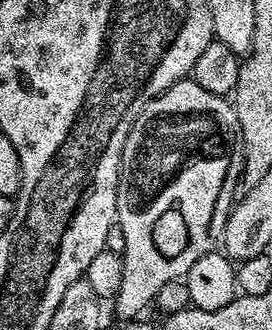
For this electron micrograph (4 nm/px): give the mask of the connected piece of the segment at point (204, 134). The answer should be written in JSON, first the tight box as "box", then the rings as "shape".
{"box":[113,77,239,314],"shape":[[[185,77],[179,82],[174,82],[172,86],[169,87],[165,92],[161,92],[157,95],[153,100],[149,100],[145,104],[145,108],[141,113],[138,114],[135,118],[135,122],[131,125],[131,131],[129,132],[129,136],[125,140],[125,144],[123,145],[123,151],[121,152],[121,160],[119,161],[119,183],[117,184],[117,204],[115,205],[115,209],[117,211],[117,230],[120,230],[123,233],[123,250],[121,249],[121,261],[123,263],[123,279],[121,280],[121,284],[119,285],[119,291],[114,296],[113,305],[116,306],[117,309],[120,310],[123,314],[139,314],[143,310],[143,306],[147,306],[156,301],[158,296],[158,290],[165,284],[169,284],[170,282],[182,279],[189,268],[193,266],[193,264],[201,257],[205,256],[211,249],[211,229],[214,228],[215,222],[217,224],[222,224],[227,221],[227,216],[231,212],[231,208],[233,205],[233,197],[231,198],[231,193],[234,192],[235,186],[235,178],[231,175],[231,149],[236,149],[237,146],[237,135],[239,132],[239,121],[237,120],[237,116],[235,115],[235,107],[232,105],[230,101],[224,95],[214,94],[213,92],[205,92],[205,88],[201,88],[201,84],[197,84],[190,77]]]}

